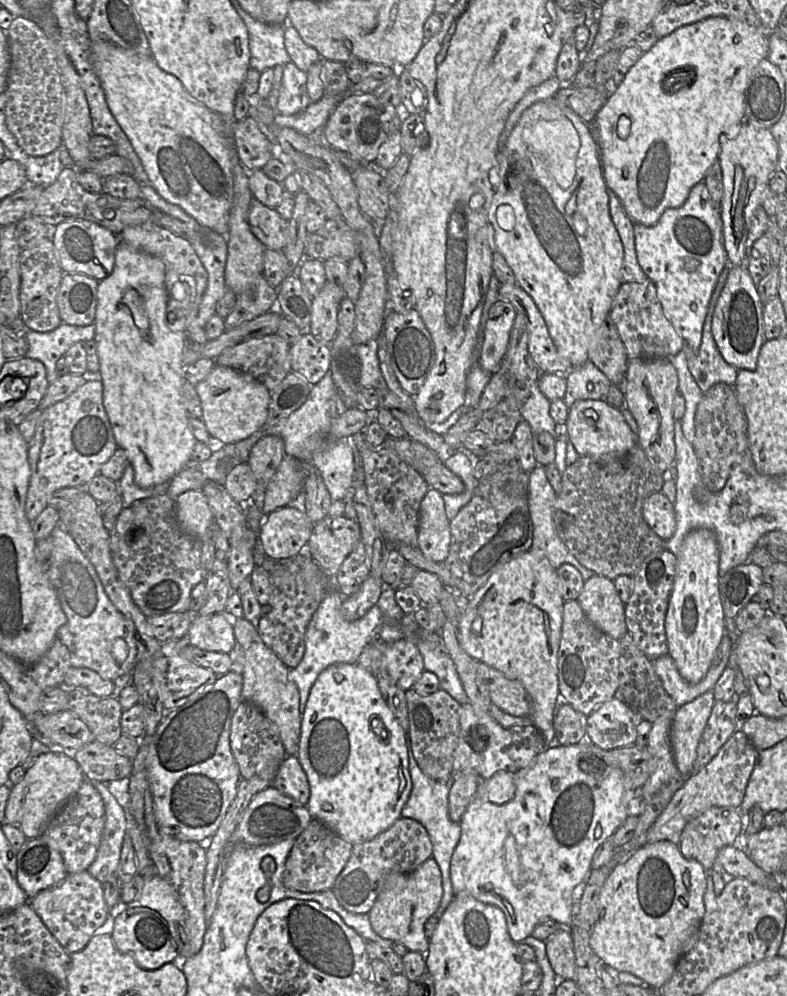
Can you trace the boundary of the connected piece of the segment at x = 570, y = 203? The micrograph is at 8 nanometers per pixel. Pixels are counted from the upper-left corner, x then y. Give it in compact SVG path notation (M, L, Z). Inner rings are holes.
M554 97L535 102L522 113L518 123L509 135L503 151L498 150L496 165L490 173L494 195L489 208L488 218L494 229L494 249L499 251L505 258L515 275L516 283L534 300L546 322L549 334L557 348L558 354L569 361L571 369L581 366L589 360L588 349L591 340L608 317L614 298L622 285L621 267L624 260L624 249L610 215L608 187L603 177L599 147L596 133L594 133L592 125L593 123L583 121L576 113L567 108L564 104L558 102ZM502 205L508 205L514 211L515 227L511 231L505 231L498 224L497 210ZM574 213L580 213L585 218L587 222L587 232L585 235L580 235L574 228L572 222Z

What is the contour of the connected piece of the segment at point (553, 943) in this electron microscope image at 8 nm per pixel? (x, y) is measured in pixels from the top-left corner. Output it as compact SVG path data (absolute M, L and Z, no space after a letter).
M559 928L544 942L554 973L559 979L572 980L575 976L576 958L570 931L567 928Z

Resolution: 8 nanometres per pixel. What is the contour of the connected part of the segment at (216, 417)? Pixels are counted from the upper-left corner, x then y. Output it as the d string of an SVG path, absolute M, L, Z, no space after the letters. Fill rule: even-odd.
M215 365L195 389L201 401L202 421L215 444L233 444L249 438L266 423L270 392L258 380L230 367Z

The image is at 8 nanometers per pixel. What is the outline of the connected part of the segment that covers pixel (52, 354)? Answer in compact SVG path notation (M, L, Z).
M62 322L50 332L24 330L23 337L28 343L25 357L42 362L46 378L51 383L59 377L56 373L57 360L75 343L93 340L95 325L74 326Z

